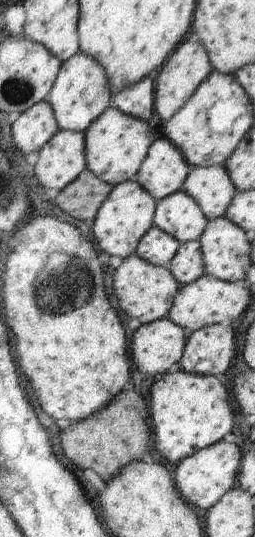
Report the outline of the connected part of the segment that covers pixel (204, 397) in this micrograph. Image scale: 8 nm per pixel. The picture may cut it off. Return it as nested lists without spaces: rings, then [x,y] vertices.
[[[180,369],[157,377],[150,388],[153,447],[168,462],[180,462],[195,452],[222,441],[234,426],[231,394],[222,381],[212,375],[192,374]]]

